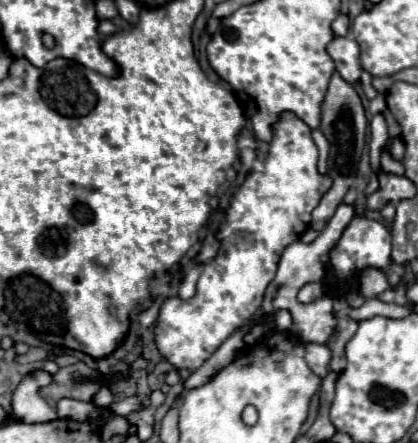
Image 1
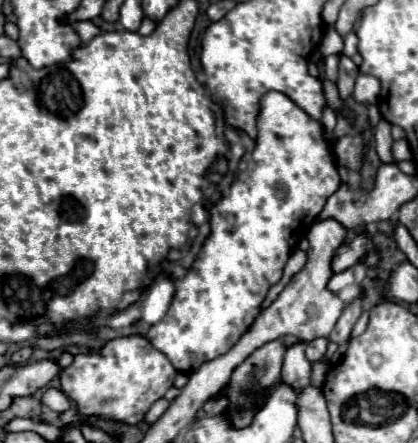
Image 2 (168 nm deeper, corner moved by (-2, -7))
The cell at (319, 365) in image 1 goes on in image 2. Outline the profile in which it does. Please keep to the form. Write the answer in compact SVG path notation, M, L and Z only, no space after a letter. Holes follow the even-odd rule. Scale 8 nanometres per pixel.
M314 339L312 343L306 343L306 359L308 361L320 361L326 353L328 347L328 339Z

